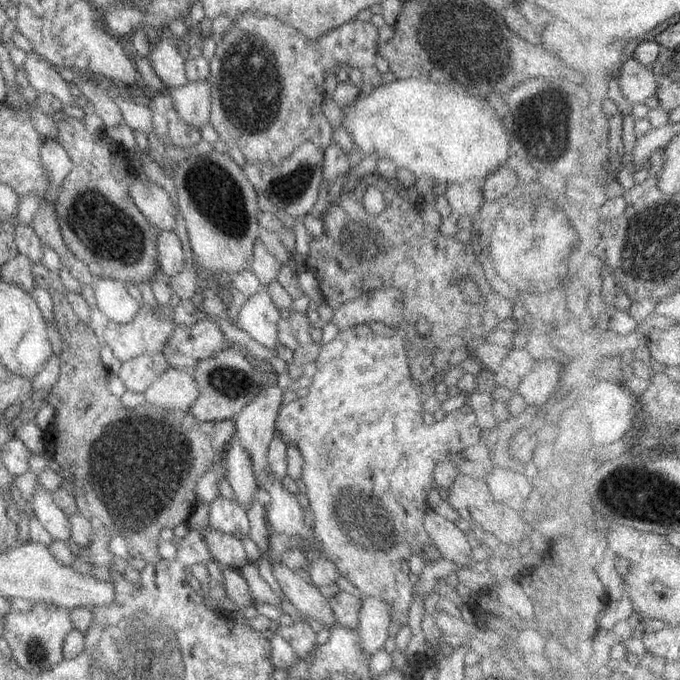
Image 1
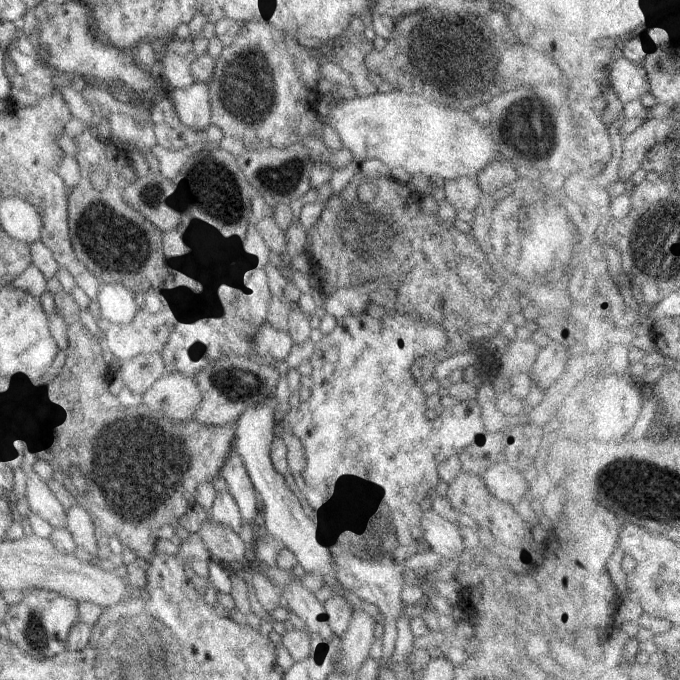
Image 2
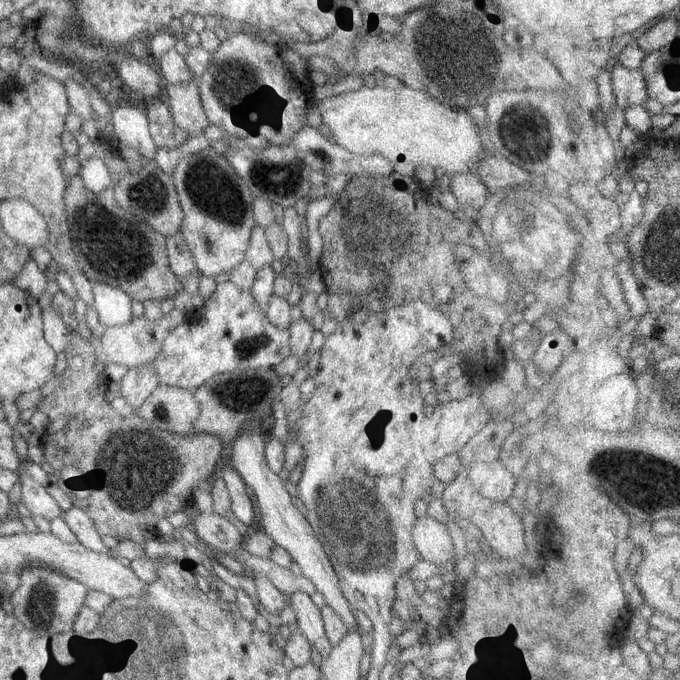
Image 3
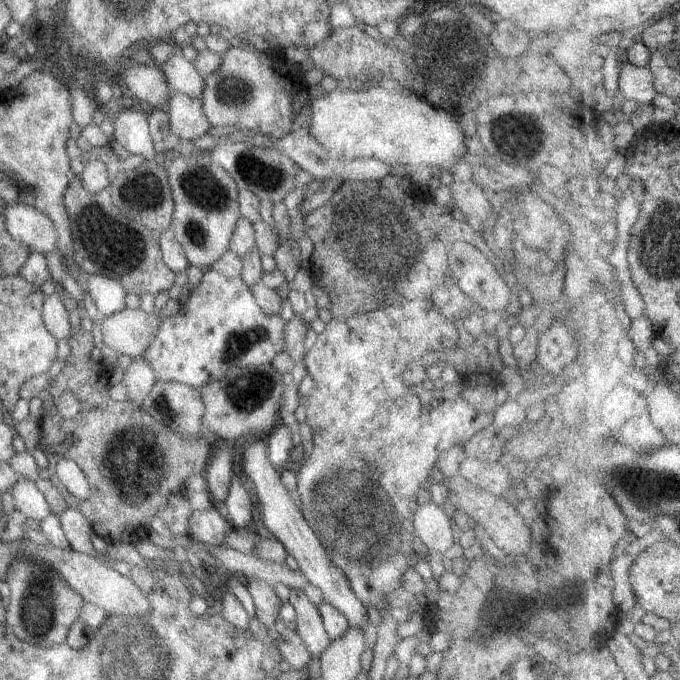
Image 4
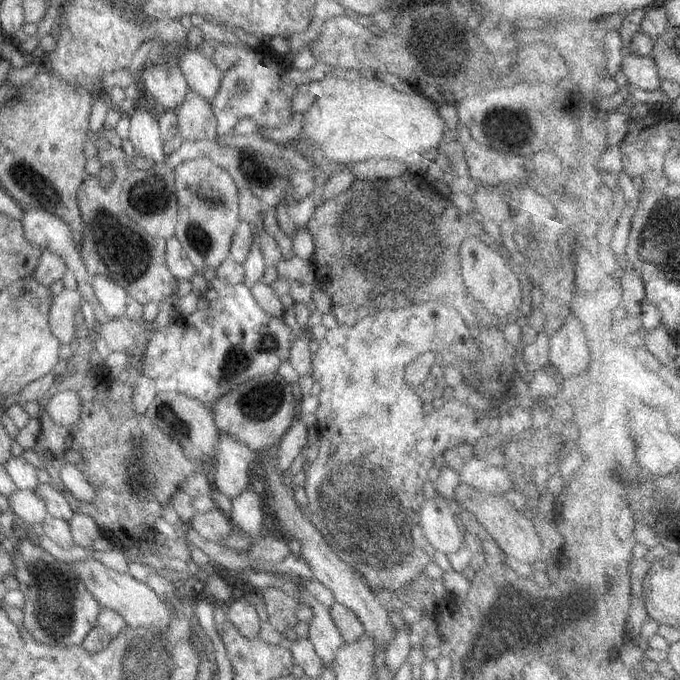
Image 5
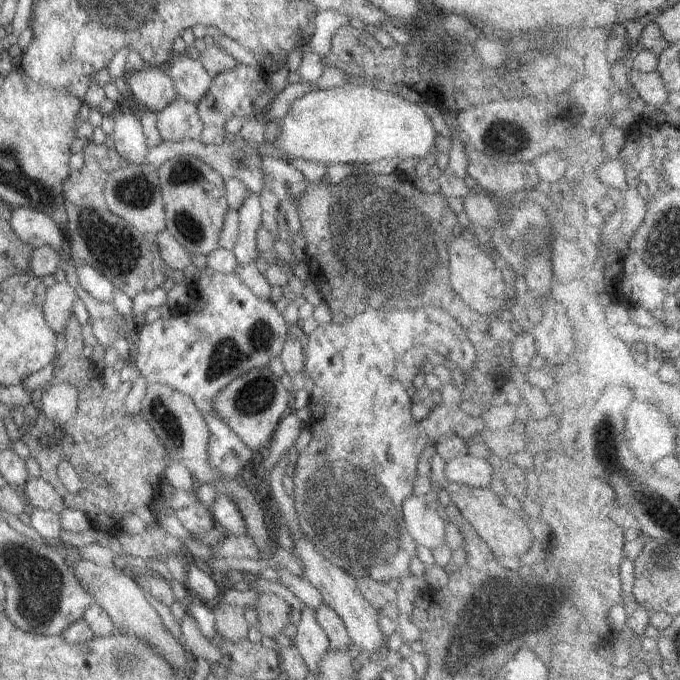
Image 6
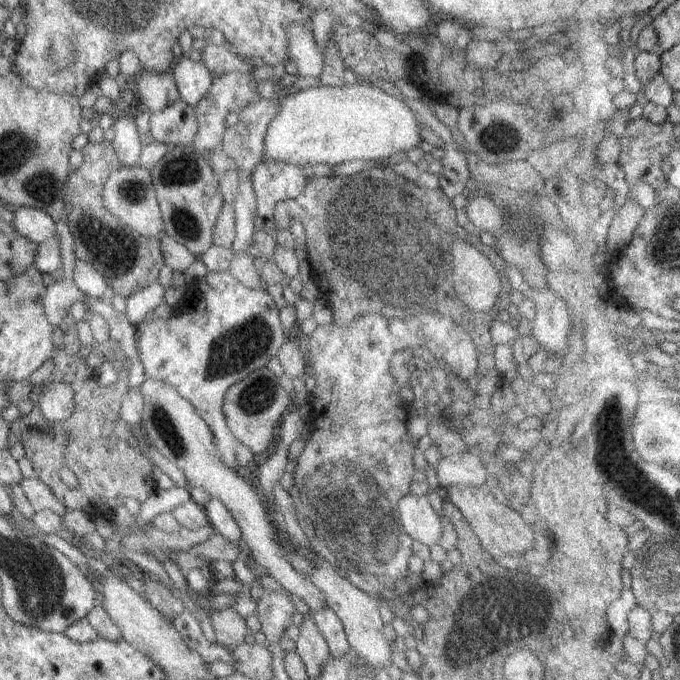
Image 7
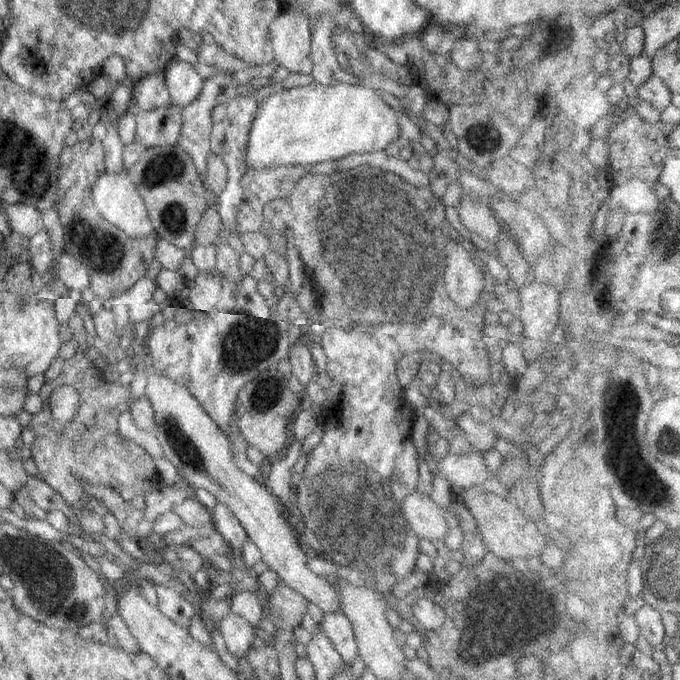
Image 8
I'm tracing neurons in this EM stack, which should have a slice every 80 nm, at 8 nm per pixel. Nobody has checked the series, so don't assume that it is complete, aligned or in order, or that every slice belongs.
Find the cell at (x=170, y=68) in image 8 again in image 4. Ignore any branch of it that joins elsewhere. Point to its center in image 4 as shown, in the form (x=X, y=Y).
(x=180, y=76)

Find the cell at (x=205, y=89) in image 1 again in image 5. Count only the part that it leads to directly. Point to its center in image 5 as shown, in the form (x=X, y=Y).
(x=195, y=120)

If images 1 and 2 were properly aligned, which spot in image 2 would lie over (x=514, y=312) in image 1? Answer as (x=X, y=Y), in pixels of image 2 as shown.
(x=518, y=303)

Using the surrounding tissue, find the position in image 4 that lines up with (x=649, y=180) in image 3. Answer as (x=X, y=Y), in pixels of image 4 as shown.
(x=646, y=173)

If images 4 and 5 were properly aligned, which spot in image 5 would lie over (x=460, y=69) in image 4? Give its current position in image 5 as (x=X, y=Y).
(x=453, y=60)

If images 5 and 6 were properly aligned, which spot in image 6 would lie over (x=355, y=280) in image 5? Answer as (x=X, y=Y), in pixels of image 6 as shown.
(x=347, y=276)

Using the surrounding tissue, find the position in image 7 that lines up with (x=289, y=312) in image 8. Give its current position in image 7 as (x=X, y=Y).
(x=299, y=313)

